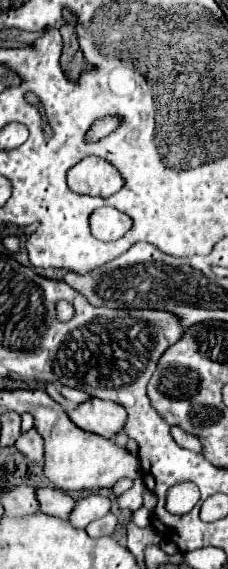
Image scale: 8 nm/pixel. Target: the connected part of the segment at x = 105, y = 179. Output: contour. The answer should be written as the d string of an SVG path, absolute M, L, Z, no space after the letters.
M88 157L68 171L68 185L76 193L110 197L124 185L124 181L108 161L100 157Z

